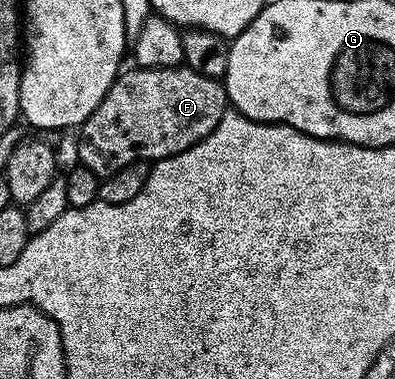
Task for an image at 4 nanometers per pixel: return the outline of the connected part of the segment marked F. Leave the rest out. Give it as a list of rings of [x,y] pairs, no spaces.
[[[131,67],[131,70],[120,72],[115,82],[108,89],[108,93],[91,115],[89,115],[86,122],[81,126],[83,138],[79,141],[79,158],[78,160],[89,171],[93,171],[95,176],[102,179],[113,175],[113,171],[121,171],[121,167],[125,167],[134,161],[145,161],[154,163],[160,161],[163,157],[172,157],[181,151],[191,149],[200,141],[205,139],[205,135],[209,135],[213,131],[213,127],[217,127],[217,123],[221,119],[221,115],[228,112],[229,102],[227,100],[227,90],[222,80],[210,77],[209,75],[197,75],[197,71],[186,67],[178,69],[140,69],[138,67]]]

